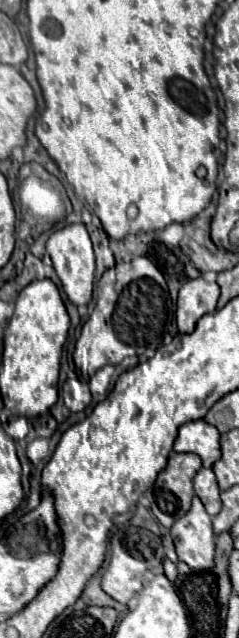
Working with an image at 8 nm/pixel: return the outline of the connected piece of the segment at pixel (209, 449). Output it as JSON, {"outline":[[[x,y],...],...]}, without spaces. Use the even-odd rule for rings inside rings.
{"outline":[[[194,420],[184,424],[178,430],[178,438],[174,442],[174,452],[192,452],[202,458],[202,466],[210,468],[220,458],[220,434],[214,426],[204,420]]]}

